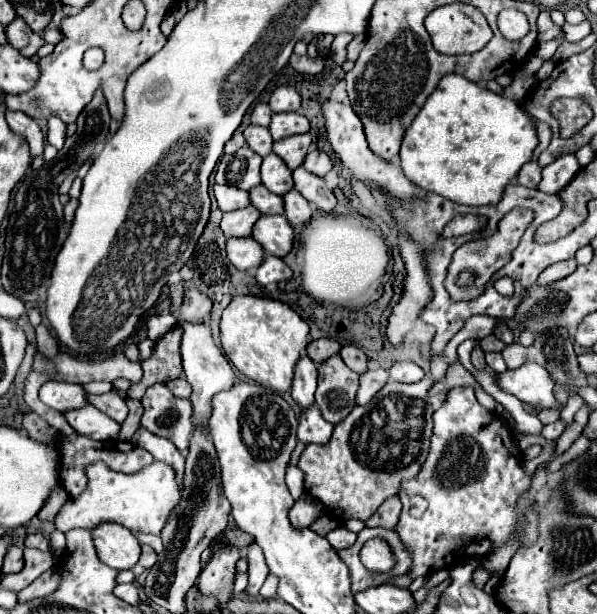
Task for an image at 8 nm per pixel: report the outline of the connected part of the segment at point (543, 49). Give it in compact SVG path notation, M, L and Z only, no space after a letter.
M563 32L561 36L554 40L540 43L537 49L537 56L541 57L545 61L550 60L554 56L558 46L564 39L565 33Z

